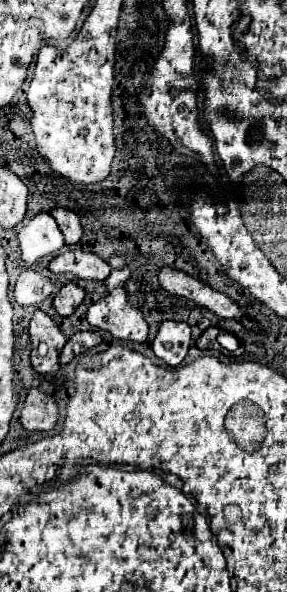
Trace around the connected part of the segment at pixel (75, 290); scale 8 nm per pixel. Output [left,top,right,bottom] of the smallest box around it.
[54,282,86,316]

